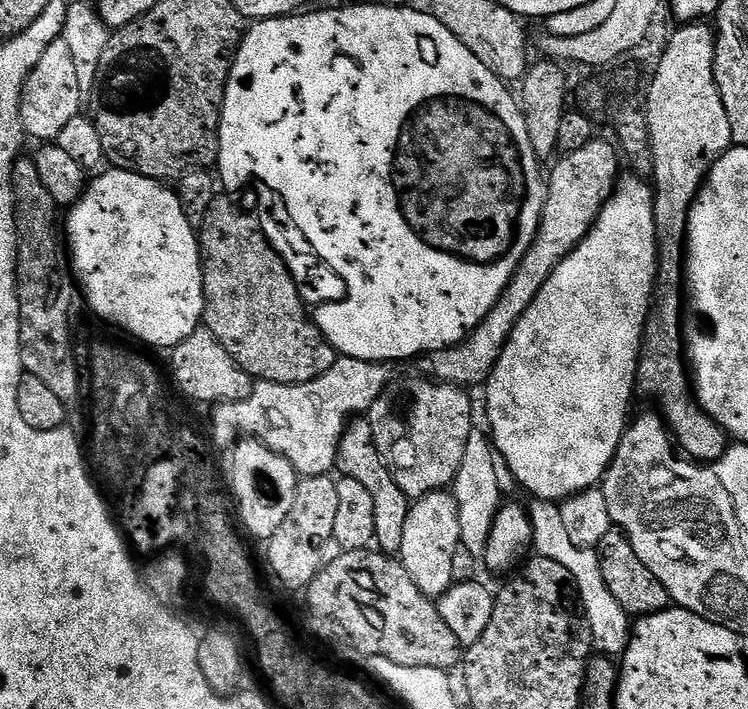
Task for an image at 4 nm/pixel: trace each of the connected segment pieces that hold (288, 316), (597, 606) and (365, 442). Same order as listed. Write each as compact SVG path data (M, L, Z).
M217 198L212 201L212 205L206 210L206 214L201 216L198 221L198 239L200 241L200 265L202 266L202 274L204 275L204 318L202 321L203 327L208 329L210 334L214 334L214 338L218 338L218 342L222 342L222 346L226 346L226 354L230 354L230 358L234 358L234 362L238 362L238 366L242 366L242 370L246 370L252 377L257 381L265 380L266 382L274 382L275 384L305 384L310 382L314 378L318 378L322 374L326 374L326 370L330 370L330 366L334 366L334 362L338 358L338 353L332 344L323 334L320 332L320 327L316 324L315 319L310 315L309 309L304 303L304 299L300 296L300 287L296 285L296 280L292 276L292 272L288 269L287 259L283 256L279 256L274 249L272 249L272 243L266 238L266 234L262 230L259 219L251 211L243 212L238 205L235 204L235 199L224 198L228 200L223 200L223 198Z
M533 499L531 503L527 505L527 509L532 518L532 548L539 555L566 566L566 570L572 575L572 583L576 586L582 612L588 615L588 632L592 635L591 647L605 656L623 657L630 639L630 617L622 610L622 606L618 606L618 602L614 602L614 594L610 594L606 582L602 582L602 570L600 563L596 561L595 551L579 548L570 542L562 523L559 503L537 499Z
M353 418L344 429L344 437L340 440L336 455L336 468L340 476L354 478L354 482L362 482L366 490L370 490L370 498L374 498L376 511L375 547L385 554L399 553L402 546L402 526L406 526L410 498L394 482L390 470L382 462L378 454L378 446L374 442L372 427L367 418Z

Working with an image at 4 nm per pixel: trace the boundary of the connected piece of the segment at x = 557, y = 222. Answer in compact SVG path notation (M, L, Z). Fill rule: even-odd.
M593 138L580 150L563 153L559 157L561 160L553 166L552 173L547 173L544 205L536 236L530 242L504 293L498 298L498 302L494 302L490 314L482 318L478 327L469 332L461 344L443 348L441 352L435 353L434 376L437 381L457 386L487 385L488 375L494 370L514 326L534 302L534 298L542 290L552 271L588 236L593 221L600 216L601 208L612 196L612 190L616 187L616 181L622 172L622 160L618 155L617 145L609 140Z

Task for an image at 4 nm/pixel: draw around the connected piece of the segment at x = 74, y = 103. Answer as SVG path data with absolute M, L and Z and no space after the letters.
M62 39L55 40L38 58L30 70L20 95L20 121L25 133L37 142L55 142L58 134L70 123L70 118L81 115L82 95L78 86L73 55Z

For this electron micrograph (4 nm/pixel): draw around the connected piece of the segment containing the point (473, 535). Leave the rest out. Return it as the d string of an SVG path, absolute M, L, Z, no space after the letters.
M473 430L466 442L466 454L462 454L462 466L454 481L454 495L458 508L460 543L477 558L483 557L492 522L502 507L500 476L496 473L496 464L498 468L498 460L494 455L494 448L489 437L485 433L483 436L480 430Z

